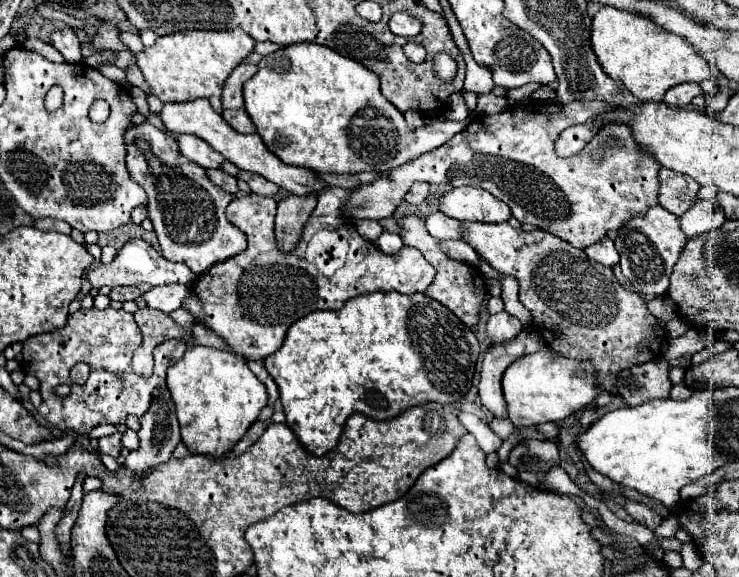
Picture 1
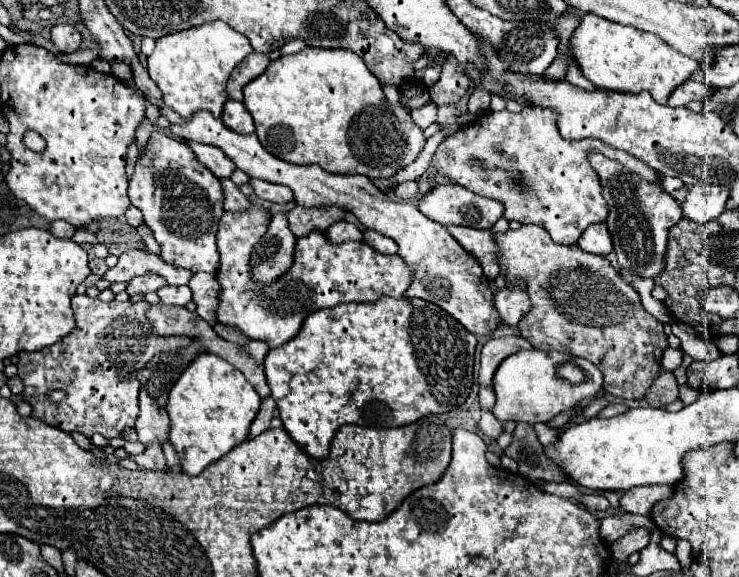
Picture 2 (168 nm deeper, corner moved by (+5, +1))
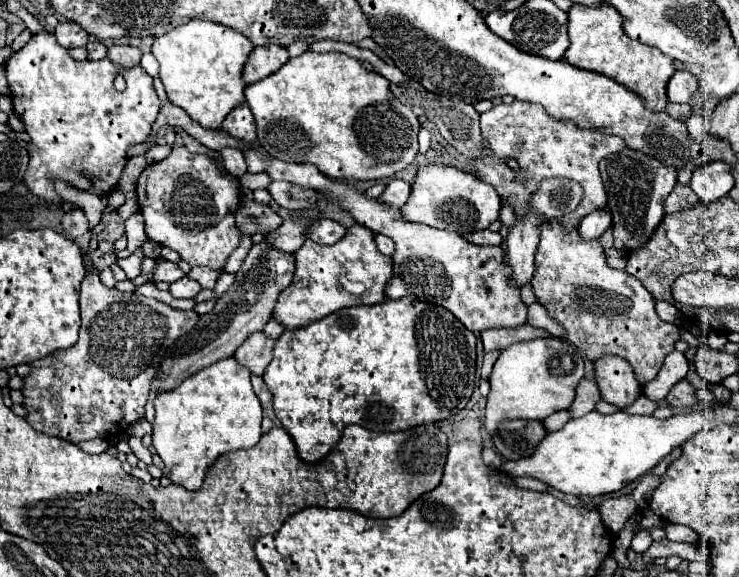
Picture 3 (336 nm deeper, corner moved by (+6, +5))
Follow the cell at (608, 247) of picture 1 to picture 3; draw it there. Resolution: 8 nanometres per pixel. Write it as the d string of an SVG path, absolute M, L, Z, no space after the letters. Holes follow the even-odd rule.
M598 209L598 211L588 213L588 215L582 219L582 223L580 223L580 233L582 233L582 237L586 237L586 239L598 239L598 237L610 227L610 223L612 223L612 217L610 217L606 211Z

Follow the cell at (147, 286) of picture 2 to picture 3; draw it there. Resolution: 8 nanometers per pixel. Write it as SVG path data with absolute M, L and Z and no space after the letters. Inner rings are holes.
M160 261L154 269L154 281L168 281L168 283L174 283L178 281L180 277L184 277L186 273L172 261Z

